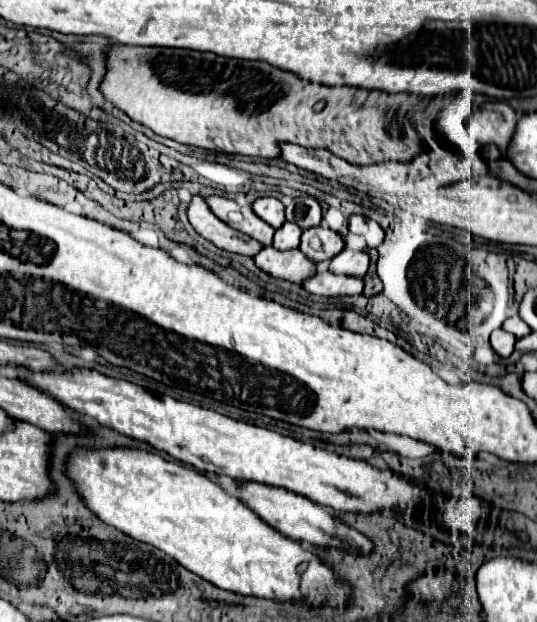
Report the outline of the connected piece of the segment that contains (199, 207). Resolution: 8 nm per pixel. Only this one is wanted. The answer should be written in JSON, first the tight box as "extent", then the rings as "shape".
{"extent":[187,197,263,257],"shape":[[[193,197],[191,205],[187,209],[187,215],[189,215],[193,229],[223,251],[255,257],[257,251],[263,249],[263,245],[259,241],[251,239],[249,235],[245,235],[241,231],[231,229],[227,223],[217,219],[201,197]]]}

